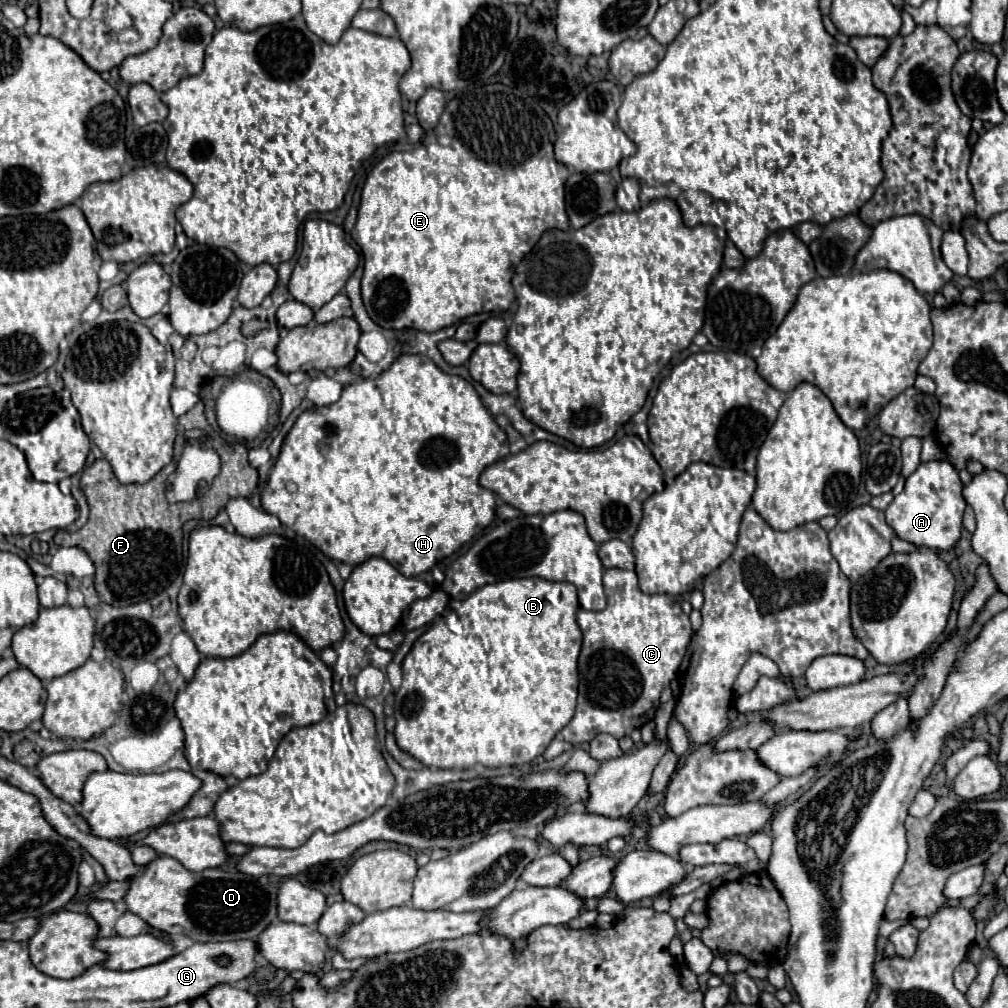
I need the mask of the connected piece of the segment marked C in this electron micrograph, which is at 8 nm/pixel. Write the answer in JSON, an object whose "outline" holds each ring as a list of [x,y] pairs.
{"outline":[[[611,568],[611,570],[605,570],[603,574],[603,586],[605,586],[605,594],[607,594],[607,608],[601,611],[587,611],[582,608],[579,609],[577,614],[577,624],[583,632],[583,648],[581,648],[581,654],[579,654],[579,700],[577,700],[577,710],[575,710],[575,716],[573,720],[561,730],[563,738],[571,744],[581,744],[581,742],[591,742],[597,734],[611,734],[613,738],[621,738],[621,736],[629,736],[633,728],[639,728],[643,726],[645,722],[651,722],[651,718],[655,716],[657,708],[659,708],[659,696],[663,692],[665,686],[669,686],[671,680],[677,678],[677,668],[685,656],[685,650],[687,650],[687,644],[693,636],[693,628],[691,628],[691,622],[689,622],[689,616],[683,614],[681,606],[677,600],[673,600],[669,594],[643,594],[637,586],[637,574],[634,570],[622,570],[618,568]]]}

